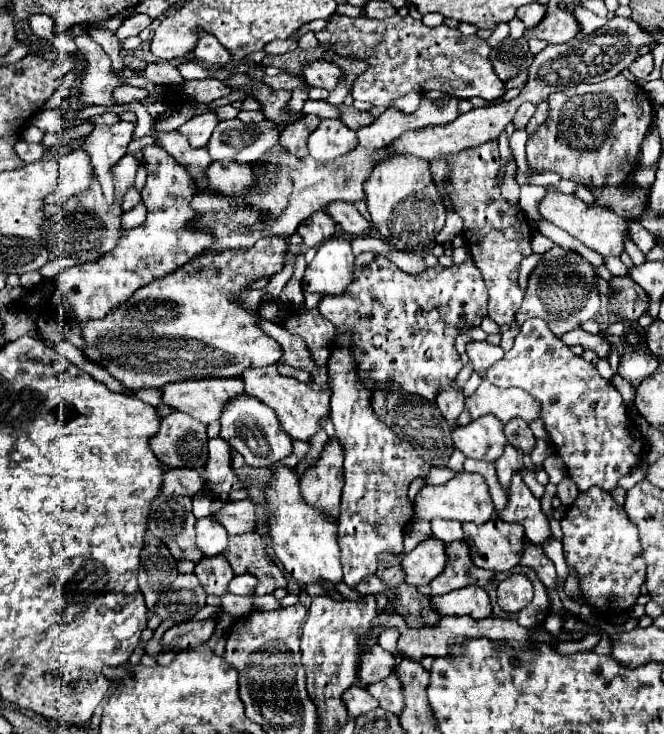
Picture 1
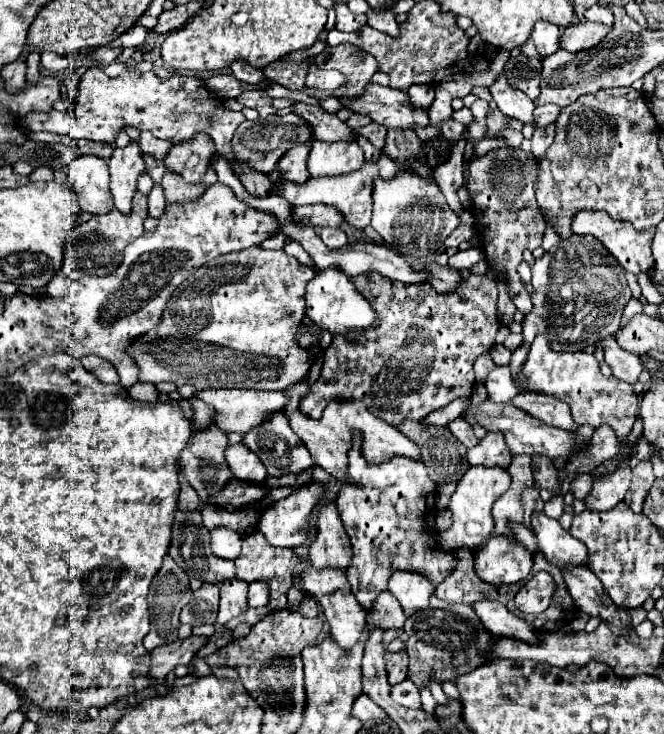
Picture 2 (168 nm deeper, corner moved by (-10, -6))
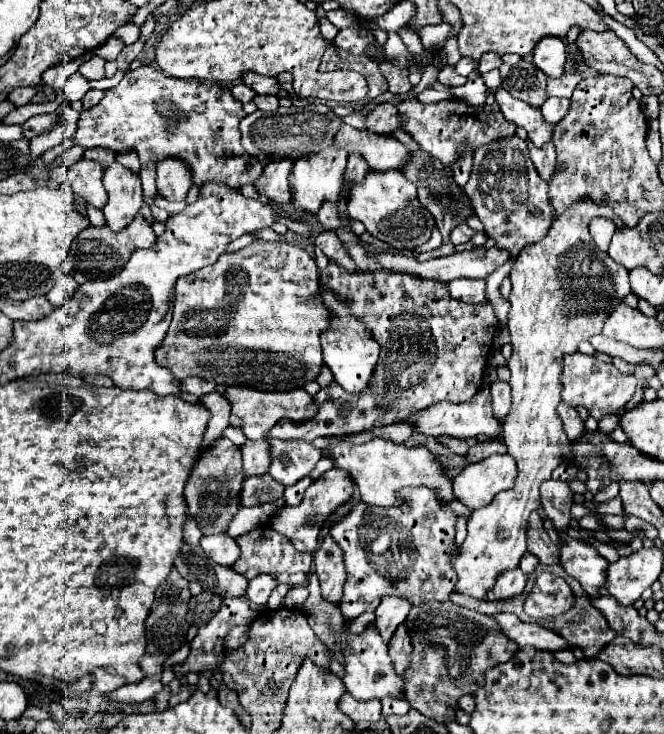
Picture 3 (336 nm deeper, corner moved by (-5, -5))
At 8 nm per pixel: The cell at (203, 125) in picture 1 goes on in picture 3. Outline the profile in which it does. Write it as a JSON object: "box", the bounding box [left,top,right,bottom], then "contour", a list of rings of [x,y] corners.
{"box":[156,157,192,201],"contour":[[[166,157],[156,165],[156,185],[158,193],[164,195],[168,201],[182,201],[192,187],[192,173],[182,159]]]}

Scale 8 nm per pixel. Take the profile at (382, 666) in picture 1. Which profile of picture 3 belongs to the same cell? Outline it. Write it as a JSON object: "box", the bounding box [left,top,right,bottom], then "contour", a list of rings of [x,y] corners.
{"box":[388,625,410,673],"contour":[[[406,625],[398,627],[398,631],[392,635],[388,643],[388,655],[392,659],[394,671],[404,673],[404,669],[410,663],[410,637],[406,635]]]}

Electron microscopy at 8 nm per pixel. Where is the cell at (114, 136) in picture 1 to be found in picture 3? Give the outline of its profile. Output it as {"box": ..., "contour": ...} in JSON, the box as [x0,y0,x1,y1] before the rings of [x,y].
{"box":[102,163,142,231],"contour":[[[112,163],[106,167],[102,183],[108,193],[108,203],[102,209],[106,223],[112,227],[112,231],[122,231],[132,223],[142,205],[140,177],[132,169]]]}

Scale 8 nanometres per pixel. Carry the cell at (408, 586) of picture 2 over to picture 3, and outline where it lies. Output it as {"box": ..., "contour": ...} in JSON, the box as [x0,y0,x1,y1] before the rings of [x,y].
{"box":[376,597,412,643],"contour":[[[384,597],[382,603],[378,605],[376,613],[376,627],[384,639],[384,643],[390,641],[390,637],[394,635],[394,631],[398,629],[398,625],[402,625],[408,617],[412,609],[412,603],[408,599],[402,597]]]}

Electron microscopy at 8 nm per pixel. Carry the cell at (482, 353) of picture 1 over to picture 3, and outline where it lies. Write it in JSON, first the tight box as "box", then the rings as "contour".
{"box":[490,381,512,419],"contour":[[[494,381],[490,385],[492,389],[492,407],[494,407],[494,415],[498,419],[504,419],[510,411],[510,403],[512,403],[512,397],[510,397],[510,385],[506,381]]]}

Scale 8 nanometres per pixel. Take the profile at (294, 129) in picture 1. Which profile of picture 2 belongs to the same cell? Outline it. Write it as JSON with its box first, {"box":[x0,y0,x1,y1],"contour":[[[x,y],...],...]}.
{"box":[277,142,311,184],"contour":[[[311,142],[295,144],[287,154],[283,154],[283,158],[277,164],[281,180],[297,182],[297,184],[303,184],[309,180],[309,172],[307,172],[309,150],[311,150]]]}

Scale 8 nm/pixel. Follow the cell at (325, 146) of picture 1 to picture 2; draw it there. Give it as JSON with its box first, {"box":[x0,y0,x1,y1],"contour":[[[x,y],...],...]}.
{"box":[307,140,365,176],"contour":[[[315,140],[309,152],[307,170],[317,176],[341,176],[359,170],[365,164],[363,152],[355,140],[351,142],[321,142]]]}

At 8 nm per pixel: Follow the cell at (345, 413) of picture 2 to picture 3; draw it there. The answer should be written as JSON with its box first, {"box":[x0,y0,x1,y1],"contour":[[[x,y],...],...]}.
{"box":[326,437,454,507],"contour":[[[342,437],[342,439],[336,439],[334,443],[330,443],[326,447],[326,451],[330,453],[334,467],[344,469],[352,477],[354,485],[360,489],[364,503],[380,505],[380,507],[398,505],[400,501],[394,497],[394,493],[406,485],[412,485],[412,487],[426,485],[432,491],[438,491],[438,495],[446,501],[450,501],[454,497],[452,495],[452,481],[444,475],[442,467],[434,461],[434,455],[422,445],[408,447],[404,443],[386,441],[382,437],[374,437],[368,443],[354,445],[346,437]]]}

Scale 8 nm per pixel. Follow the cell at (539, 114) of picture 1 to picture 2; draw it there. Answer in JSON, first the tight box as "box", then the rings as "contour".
{"box":[531,124,555,160],"contour":[[[555,124],[545,126],[545,128],[535,128],[533,136],[531,136],[531,154],[539,160],[545,156],[547,148],[553,144],[555,138]]]}

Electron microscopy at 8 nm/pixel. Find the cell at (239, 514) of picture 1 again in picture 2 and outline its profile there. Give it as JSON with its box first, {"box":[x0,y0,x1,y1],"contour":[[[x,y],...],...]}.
{"box":[259,482,325,548],"contour":[[[309,482],[267,508],[259,520],[259,532],[271,546],[297,548],[307,540],[311,530],[309,518],[319,498],[325,494],[325,484]]]}

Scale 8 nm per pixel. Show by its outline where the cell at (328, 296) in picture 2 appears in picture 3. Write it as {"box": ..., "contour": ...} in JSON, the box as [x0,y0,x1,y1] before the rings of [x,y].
{"box":[320,287,380,393],"contour":[[[322,287],[320,297],[322,297],[322,305],[330,311],[330,325],[332,325],[328,331],[324,331],[320,335],[324,363],[330,367],[334,381],[340,387],[344,387],[348,393],[360,393],[370,383],[370,375],[372,375],[376,361],[378,361],[380,345],[376,343],[372,331],[366,329],[364,321],[360,321],[356,315],[352,315],[352,311],[350,311],[352,301],[350,299],[340,297],[330,287]]]}

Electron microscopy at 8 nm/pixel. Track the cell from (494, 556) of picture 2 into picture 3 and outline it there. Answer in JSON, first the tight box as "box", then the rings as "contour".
{"box":[486,569,526,601],"contour":[[[512,569],[512,571],[504,571],[502,575],[498,575],[494,587],[486,593],[488,601],[498,601],[498,599],[510,599],[516,597],[524,591],[526,587],[526,575],[522,573],[522,569]]]}

